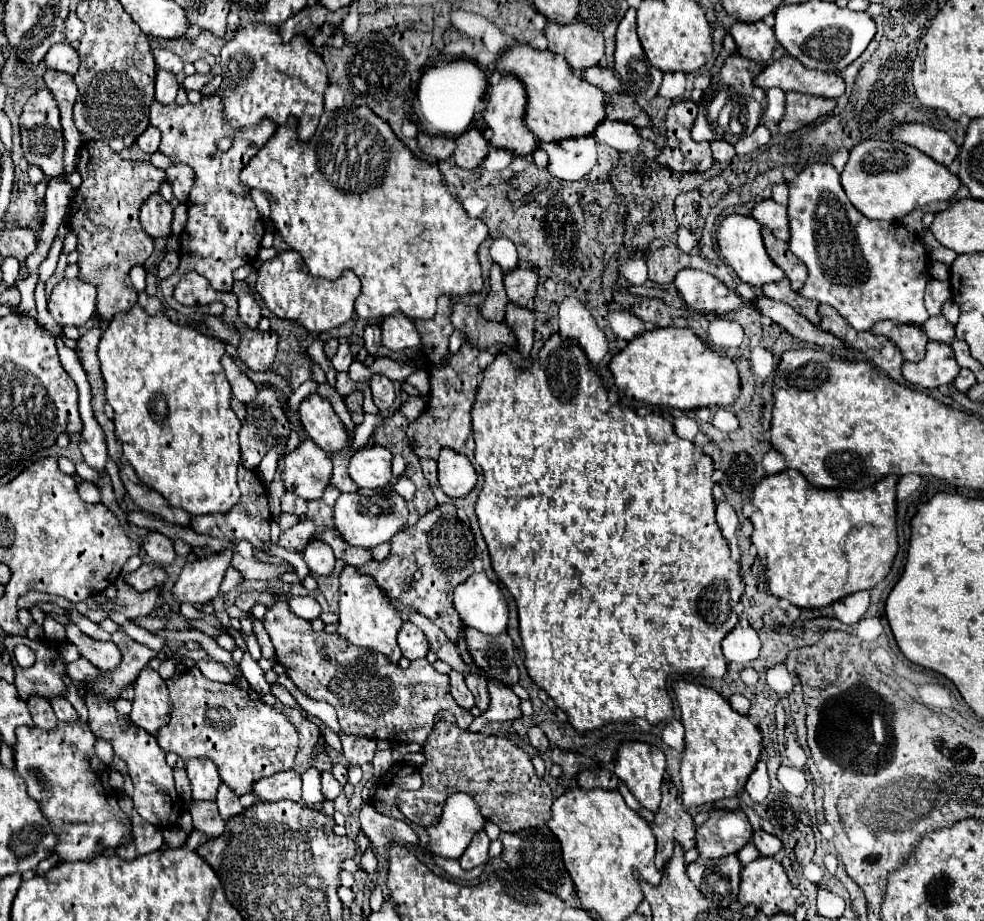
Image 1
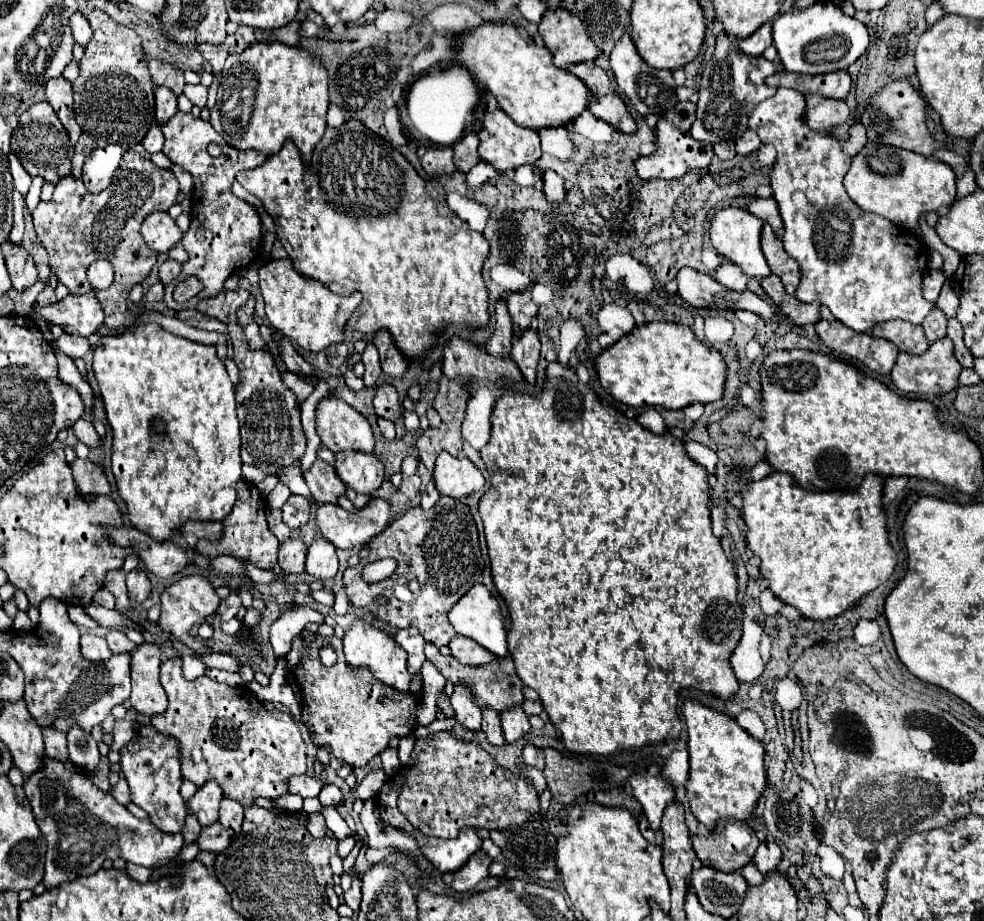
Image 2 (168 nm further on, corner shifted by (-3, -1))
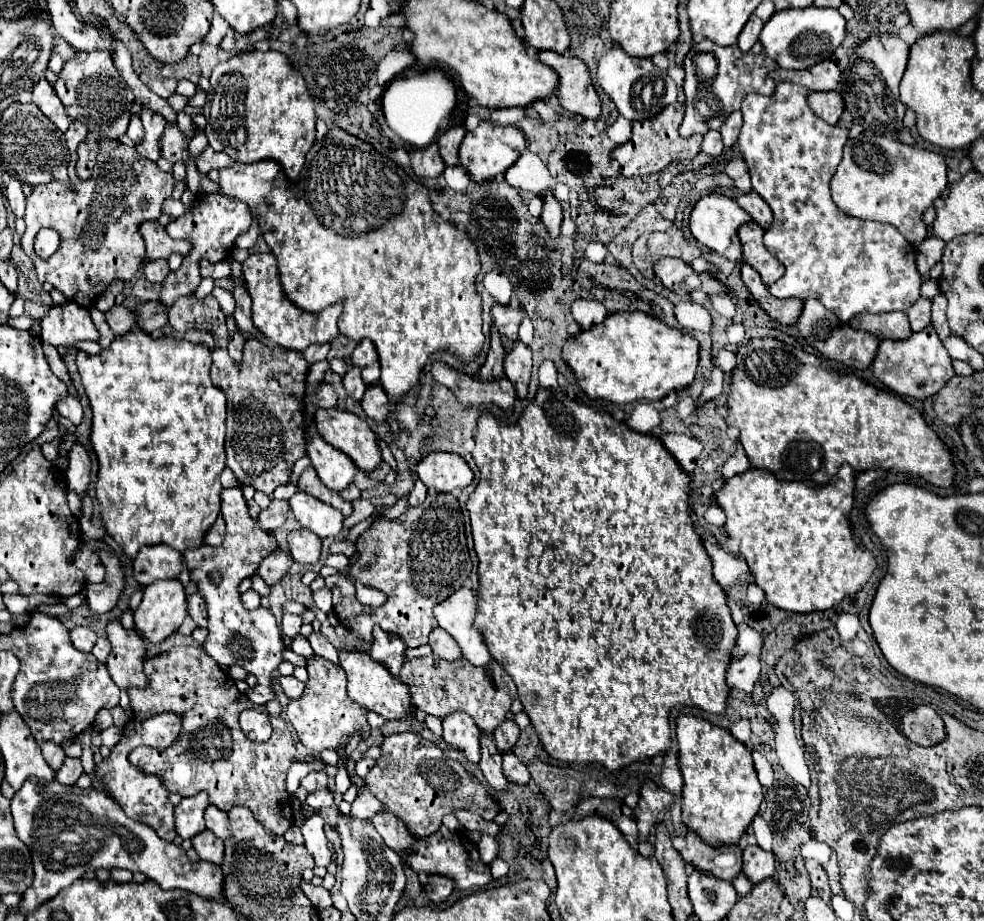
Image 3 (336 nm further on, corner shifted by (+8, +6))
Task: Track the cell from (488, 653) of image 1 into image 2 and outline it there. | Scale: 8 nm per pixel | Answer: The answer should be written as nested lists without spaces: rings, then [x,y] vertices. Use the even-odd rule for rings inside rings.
[[[455,636],[449,642],[449,648],[451,648],[451,656],[465,666],[481,666],[495,660],[495,656],[489,656],[489,652],[485,652],[477,642],[463,636]]]

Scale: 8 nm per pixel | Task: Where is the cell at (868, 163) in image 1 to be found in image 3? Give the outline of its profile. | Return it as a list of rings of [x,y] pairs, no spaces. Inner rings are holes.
[[[860,135],[844,145],[842,163],[832,177],[832,199],[844,213],[890,223],[912,245],[920,245],[926,239],[922,213],[944,193],[946,185],[946,161],[942,155],[904,145],[892,135]]]

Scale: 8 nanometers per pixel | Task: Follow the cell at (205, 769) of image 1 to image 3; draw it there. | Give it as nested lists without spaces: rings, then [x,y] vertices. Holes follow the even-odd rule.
[[[206,791],[194,795],[194,797],[184,797],[176,805],[176,831],[182,839],[192,839],[194,835],[202,833],[206,829],[204,825],[204,809],[208,807],[208,797]]]

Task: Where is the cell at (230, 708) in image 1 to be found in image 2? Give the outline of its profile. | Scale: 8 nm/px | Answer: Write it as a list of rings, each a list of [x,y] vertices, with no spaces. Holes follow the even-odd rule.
[[[179,656],[169,658],[161,664],[161,684],[167,692],[169,706],[163,714],[151,716],[151,724],[155,730],[175,736],[181,746],[181,772],[185,780],[191,780],[201,788],[205,782],[215,780],[223,796],[237,800],[239,804],[253,806],[255,798],[267,798],[277,800],[283,794],[287,794],[287,782],[289,776],[305,774],[307,772],[307,754],[305,754],[305,742],[301,738],[301,732],[295,724],[295,720],[281,712],[273,710],[267,712],[263,704],[257,700],[257,696],[247,686],[227,686],[217,680],[211,680],[209,676],[199,676],[195,680],[187,680],[181,670],[183,660]]]

